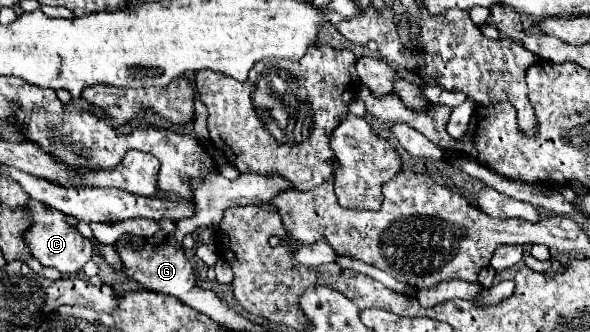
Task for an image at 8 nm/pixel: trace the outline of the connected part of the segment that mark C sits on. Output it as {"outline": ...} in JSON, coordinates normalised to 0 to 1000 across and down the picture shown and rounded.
{"outline":[[[49,602],[49,639],[56,651],[56,681],[42,705],[42,723],[49,735],[49,759],[73,801],[93,807],[93,813],[100,813],[103,825],[114,825],[114,831],[127,831],[158,771],[154,729],[144,711],[137,711],[124,681],[110,675],[110,645],[107,639],[76,627],[76,614],[69,614],[63,602]]]}

